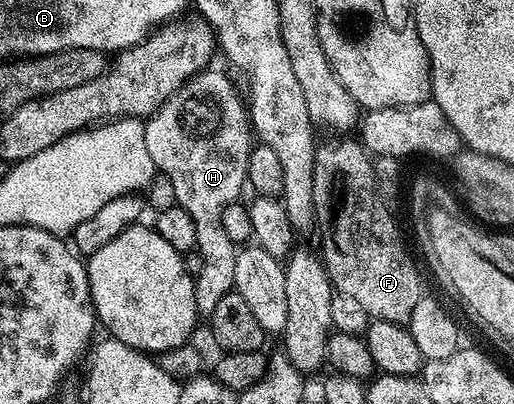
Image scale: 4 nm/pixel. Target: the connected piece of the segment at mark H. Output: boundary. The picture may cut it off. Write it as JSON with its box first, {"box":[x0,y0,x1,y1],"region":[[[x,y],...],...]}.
{"box":[144,69,252,317],"region":[[[207,69],[192,76],[155,115],[145,120],[144,133],[144,141],[148,141],[148,157],[152,157],[155,168],[172,181],[172,189],[176,189],[177,206],[186,210],[192,221],[196,221],[196,250],[200,257],[204,257],[204,266],[199,275],[194,276],[194,288],[198,314],[202,317],[208,317],[212,309],[216,309],[220,297],[235,290],[238,251],[236,244],[228,241],[228,233],[224,233],[224,213],[228,204],[239,202],[243,198],[242,187],[244,191],[247,186],[246,170],[252,146],[247,104],[240,91],[238,96],[233,81],[224,72],[214,70]]]}

